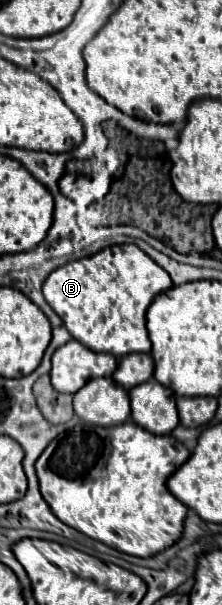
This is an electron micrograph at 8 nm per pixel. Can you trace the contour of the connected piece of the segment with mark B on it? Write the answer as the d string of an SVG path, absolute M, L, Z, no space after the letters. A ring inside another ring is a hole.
M126 243L104 247L90 257L82 257L54 269L46 277L42 293L74 339L84 343L88 349L122 357L126 353L150 351L152 343L148 339L144 315L154 295L170 287L170 275L138 245Z

